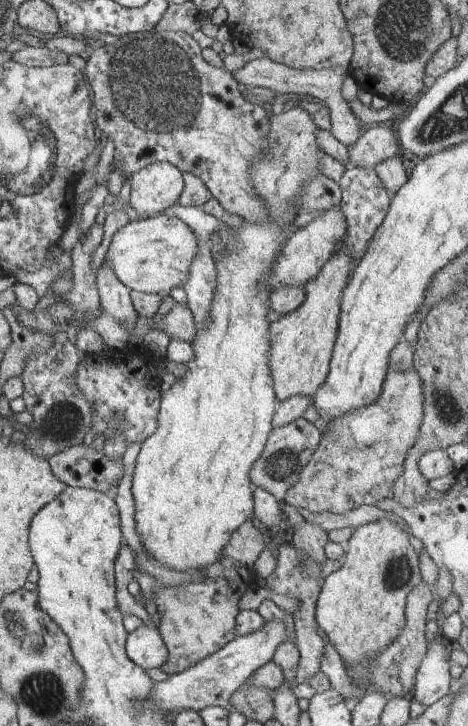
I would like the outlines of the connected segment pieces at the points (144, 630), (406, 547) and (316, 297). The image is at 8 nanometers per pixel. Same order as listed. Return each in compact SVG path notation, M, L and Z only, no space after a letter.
M145 622L128 635L126 648L130 660L145 671L150 668L161 668L169 657L158 625L150 627Z
M389 518L359 526L349 539L348 546L343 567L324 579L321 592L316 598L315 619L316 625L326 634L329 644L340 655L346 674L360 690L356 682L360 678L367 678L367 670L376 666L375 659L378 654L394 642L403 631L407 596L422 581L422 577L418 567L419 552L410 544L408 533Z
M344 242L328 259L315 280L306 283L304 302L295 311L269 324L267 357L278 403L296 395L312 398L326 380L337 337L343 292L354 270L351 264Z

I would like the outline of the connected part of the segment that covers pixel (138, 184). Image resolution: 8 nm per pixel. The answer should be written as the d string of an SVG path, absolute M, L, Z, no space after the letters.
M169 162L152 163L130 176L132 208L141 218L156 217L166 208L178 203L178 197L184 190L183 172Z

